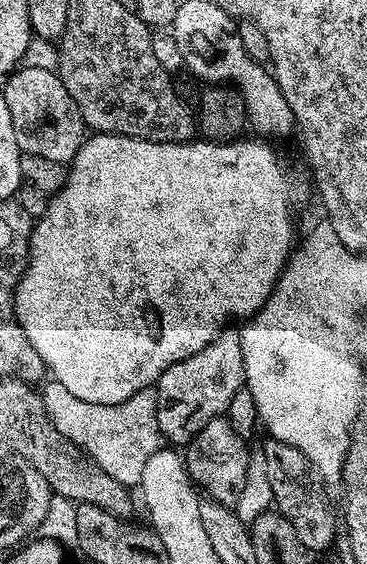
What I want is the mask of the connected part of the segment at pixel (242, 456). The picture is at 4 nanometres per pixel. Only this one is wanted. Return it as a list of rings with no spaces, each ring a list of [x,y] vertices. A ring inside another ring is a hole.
[[[225,417],[209,421],[205,429],[191,440],[185,451],[187,471],[191,481],[200,492],[208,491],[210,502],[219,503],[223,507],[234,508],[235,502],[247,484],[247,470],[253,465],[251,451],[247,448],[248,440]]]

